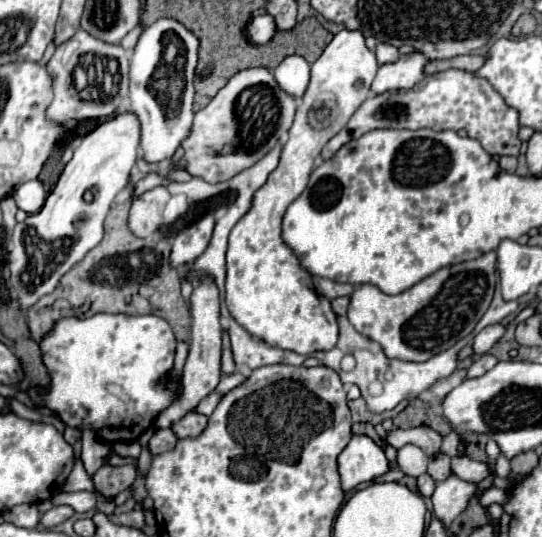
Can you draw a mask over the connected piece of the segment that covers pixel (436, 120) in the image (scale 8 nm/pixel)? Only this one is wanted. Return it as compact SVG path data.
M448 69L434 75L426 75L426 79L422 79L412 89L386 91L382 95L368 97L362 103L362 107L352 115L348 125L324 145L322 157L330 159L342 145L362 137L372 129L422 129L422 127L430 127L434 131L464 129L470 137L478 139L490 155L498 157L518 155L522 145L518 137L520 129L518 111L506 105L502 95L498 95L498 91L486 79L462 69Z

